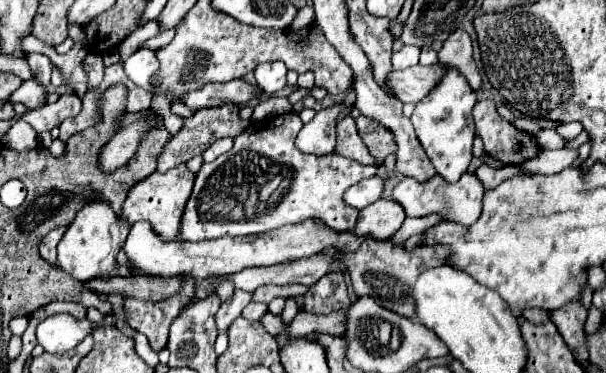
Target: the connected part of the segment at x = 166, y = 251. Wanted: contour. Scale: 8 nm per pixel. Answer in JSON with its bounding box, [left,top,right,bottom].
[125,222,367,280]

